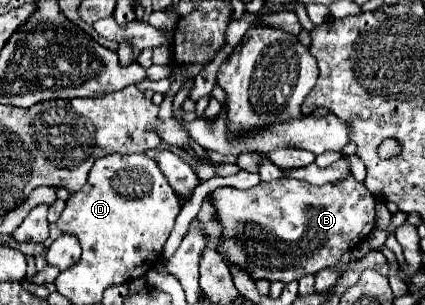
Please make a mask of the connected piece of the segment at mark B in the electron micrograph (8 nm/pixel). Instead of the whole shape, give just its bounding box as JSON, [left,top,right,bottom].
[209,175,375,283]

